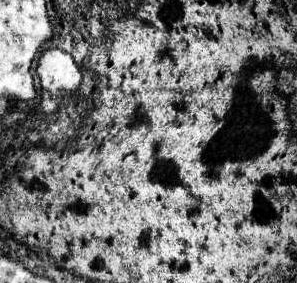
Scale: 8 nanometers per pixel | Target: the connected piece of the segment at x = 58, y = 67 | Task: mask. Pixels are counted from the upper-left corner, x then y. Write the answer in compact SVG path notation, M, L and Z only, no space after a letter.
M50 48L42 54L38 68L40 84L44 92L50 94L50 99L40 101L40 113L52 114L58 110L60 98L64 92L74 92L82 82L82 72L72 60L70 54L60 48Z

